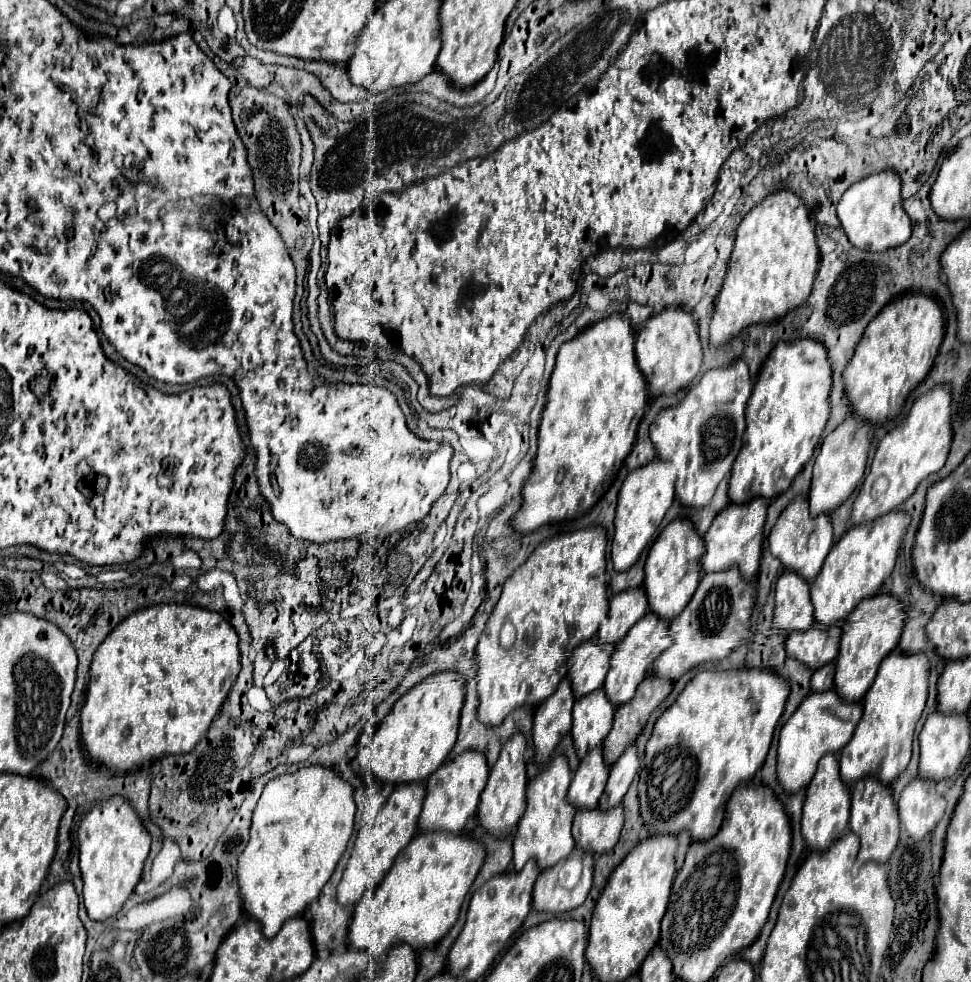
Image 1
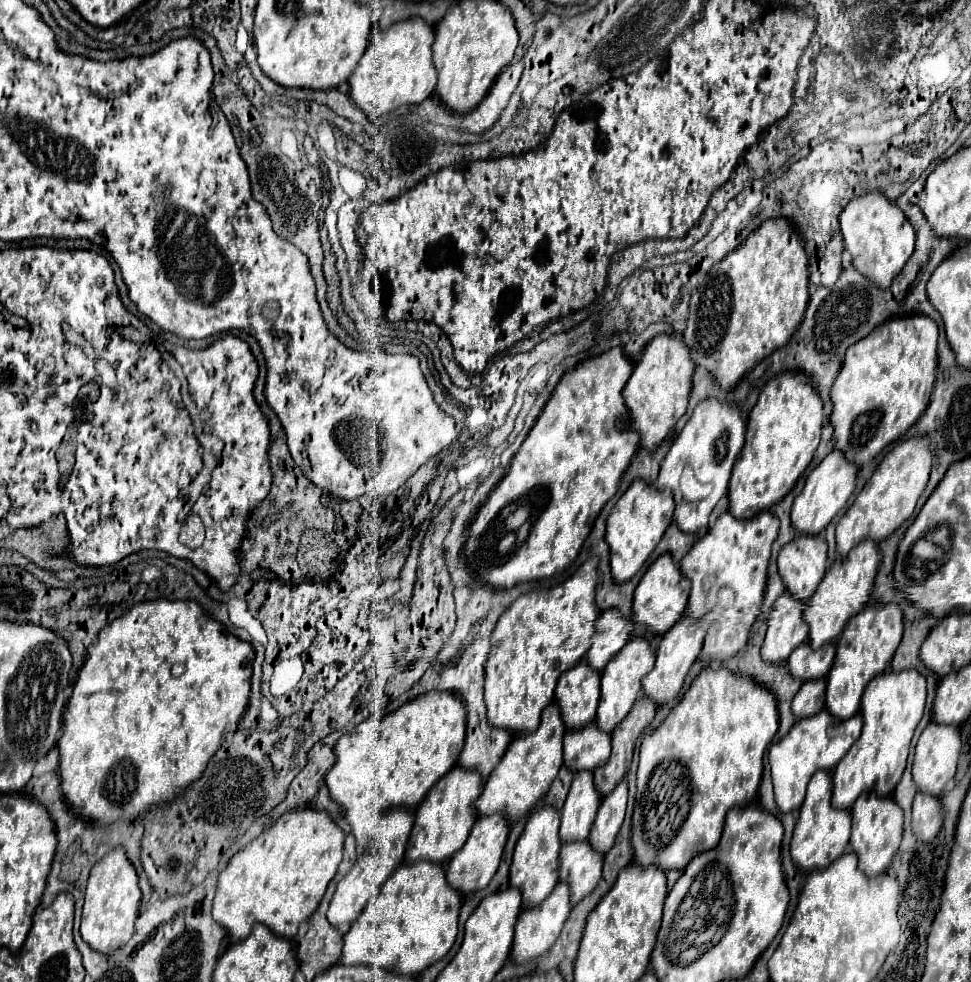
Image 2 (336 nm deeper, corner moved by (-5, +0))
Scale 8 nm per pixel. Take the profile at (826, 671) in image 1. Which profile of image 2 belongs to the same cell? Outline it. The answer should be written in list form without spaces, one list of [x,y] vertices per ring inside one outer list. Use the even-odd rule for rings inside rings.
[[[812,679],[802,683],[800,693],[796,693],[792,701],[792,713],[796,713],[796,719],[812,717],[820,713],[820,709],[824,709],[824,689],[826,689],[824,679]]]

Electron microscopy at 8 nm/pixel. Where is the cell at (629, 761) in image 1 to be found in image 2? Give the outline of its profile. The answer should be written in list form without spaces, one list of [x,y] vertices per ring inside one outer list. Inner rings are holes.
[[[622,779],[620,785],[602,799],[598,817],[588,835],[588,843],[596,847],[596,851],[608,853],[608,849],[612,849],[616,833],[620,831],[620,825],[624,821],[626,797],[628,797],[628,787],[626,787],[626,779]]]

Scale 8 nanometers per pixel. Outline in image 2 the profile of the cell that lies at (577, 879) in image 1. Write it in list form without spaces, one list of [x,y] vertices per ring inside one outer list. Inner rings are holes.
[[[558,883],[554,887],[554,891],[542,901],[542,905],[534,907],[534,909],[528,909],[528,911],[522,911],[520,917],[518,917],[518,923],[516,923],[514,943],[512,943],[512,951],[510,951],[512,961],[514,963],[526,963],[530,959],[536,959],[536,957],[544,955],[554,945],[554,941],[558,939],[558,935],[562,931],[562,925],[568,919],[570,911],[572,911],[570,891],[568,891],[566,883]]]

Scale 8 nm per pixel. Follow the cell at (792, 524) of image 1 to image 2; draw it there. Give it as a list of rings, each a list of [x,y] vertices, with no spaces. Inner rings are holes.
[[[798,535],[782,547],[778,573],[786,591],[798,601],[808,601],[826,573],[826,541],[820,535]]]

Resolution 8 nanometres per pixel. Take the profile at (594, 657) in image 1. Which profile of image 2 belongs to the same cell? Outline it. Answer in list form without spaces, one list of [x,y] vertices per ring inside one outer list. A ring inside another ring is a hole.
[[[580,663],[574,669],[568,669],[566,673],[560,675],[554,697],[556,697],[556,703],[560,705],[560,715],[566,729],[582,729],[584,725],[588,725],[588,721],[594,721],[596,717],[596,707],[600,699],[600,673],[590,669],[586,663]]]

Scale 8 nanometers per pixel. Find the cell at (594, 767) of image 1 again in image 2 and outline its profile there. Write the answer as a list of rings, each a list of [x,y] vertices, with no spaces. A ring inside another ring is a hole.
[[[588,771],[576,773],[566,803],[562,807],[562,823],[560,823],[562,843],[584,841],[596,819],[598,807],[600,807],[600,795],[594,789],[592,773]]]

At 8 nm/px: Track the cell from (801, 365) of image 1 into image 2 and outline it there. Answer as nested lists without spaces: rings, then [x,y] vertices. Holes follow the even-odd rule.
[[[782,373],[768,381],[758,397],[758,403],[750,411],[746,445],[736,459],[730,477],[728,511],[736,519],[752,519],[760,511],[770,509],[784,499],[814,457],[820,443],[822,419],[822,401],[810,377],[804,373]]]

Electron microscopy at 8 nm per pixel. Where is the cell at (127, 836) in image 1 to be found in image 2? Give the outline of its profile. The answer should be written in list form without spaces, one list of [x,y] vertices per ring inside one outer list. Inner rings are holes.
[[[116,847],[108,855],[104,855],[90,871],[88,887],[86,887],[86,903],[82,911],[80,937],[98,953],[114,953],[124,947],[128,939],[134,935],[134,921],[140,909],[140,887],[138,875],[128,861],[124,849]]]

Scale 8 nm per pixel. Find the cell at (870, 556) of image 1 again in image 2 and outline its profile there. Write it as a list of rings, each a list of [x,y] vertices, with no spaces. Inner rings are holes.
[[[864,539],[860,541],[860,545],[852,549],[852,553],[846,555],[846,559],[840,561],[840,565],[834,565],[824,575],[824,581],[820,583],[820,587],[816,589],[816,593],[806,603],[806,609],[804,609],[804,621],[810,627],[808,643],[812,645],[812,649],[820,649],[822,645],[838,639],[848,619],[854,617],[860,609],[864,609],[864,605],[870,599],[870,589],[872,589],[878,565],[880,565],[880,551],[876,543],[872,543],[870,539]]]

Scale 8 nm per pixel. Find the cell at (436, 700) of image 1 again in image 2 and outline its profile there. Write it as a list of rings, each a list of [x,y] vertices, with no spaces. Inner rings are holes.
[[[430,691],[386,717],[372,715],[342,733],[336,741],[336,765],[328,771],[326,787],[342,807],[344,819],[354,827],[358,855],[370,845],[370,831],[384,811],[394,807],[414,809],[424,801],[428,789],[456,765],[464,747],[464,725],[466,707],[462,699],[448,691]]]

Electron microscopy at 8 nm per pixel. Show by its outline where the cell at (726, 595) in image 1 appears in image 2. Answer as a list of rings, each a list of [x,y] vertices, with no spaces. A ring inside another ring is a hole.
[[[722,589],[720,593],[720,601],[718,605],[708,613],[704,615],[700,621],[692,621],[688,617],[682,617],[660,641],[660,647],[658,647],[658,653],[656,653],[656,665],[654,669],[642,677],[642,691],[646,697],[650,697],[656,705],[664,705],[672,699],[678,697],[682,685],[684,685],[684,677],[688,673],[688,669],[694,665],[694,661],[698,659],[698,653],[702,651],[702,645],[704,645],[704,635],[706,635],[706,629],[712,625],[712,621],[716,621],[722,611],[726,609],[726,605],[732,601],[732,589]]]

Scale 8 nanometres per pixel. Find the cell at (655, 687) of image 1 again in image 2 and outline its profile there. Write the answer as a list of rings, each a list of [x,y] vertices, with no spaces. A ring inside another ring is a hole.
[[[640,695],[636,699],[636,705],[632,707],[632,713],[628,713],[628,717],[614,729],[612,755],[602,767],[594,771],[594,785],[602,797],[608,795],[628,773],[636,741],[642,735],[642,731],[650,725],[654,715],[656,715],[654,701]]]

